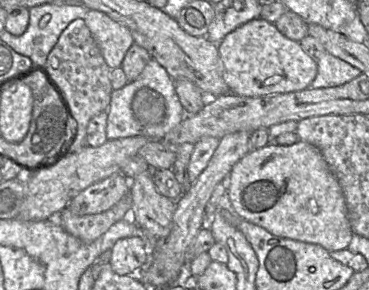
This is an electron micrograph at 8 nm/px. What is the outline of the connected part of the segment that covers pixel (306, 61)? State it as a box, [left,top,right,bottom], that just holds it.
[218,17,317,97]

